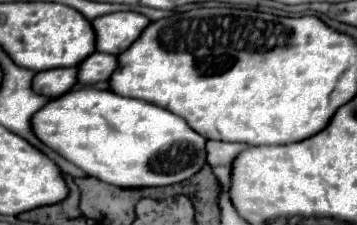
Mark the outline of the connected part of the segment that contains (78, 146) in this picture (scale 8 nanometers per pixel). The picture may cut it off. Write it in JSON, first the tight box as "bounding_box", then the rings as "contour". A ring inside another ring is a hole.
{"bounding_box":[32,88,206,188],"contour":[[[82,88],[66,92],[64,96],[44,104],[36,116],[32,116],[32,132],[54,152],[68,162],[76,164],[88,176],[94,176],[106,184],[120,188],[144,188],[144,186],[168,186],[192,178],[206,164],[206,140],[194,132],[186,120],[176,114],[136,98],[124,98],[110,90]]]}

